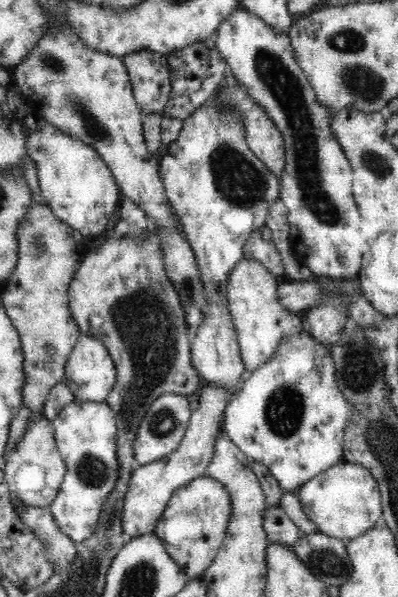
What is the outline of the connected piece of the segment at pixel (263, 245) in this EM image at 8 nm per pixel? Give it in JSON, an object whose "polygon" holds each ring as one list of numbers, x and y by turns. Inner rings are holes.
{"polygon":[[266,225,252,233,243,249,243,258,261,262,275,277,285,274,285,266,280,265,282,257,272,241,272,231]]}

